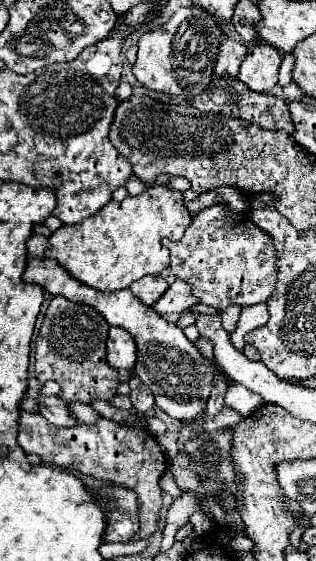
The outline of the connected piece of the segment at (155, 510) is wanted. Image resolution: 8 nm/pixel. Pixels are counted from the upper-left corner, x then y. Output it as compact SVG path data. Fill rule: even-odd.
M20 414L20 434L18 444L30 452L38 454L42 462L62 466L66 470L92 476L96 480L112 482L134 490L138 496L138 518L140 530L132 536L132 542L150 538L158 530L160 508L162 508L162 490L158 486L160 476L166 472L166 458L160 452L154 436L144 428L120 426L112 420L100 418L94 424L78 424L74 428L56 428L48 424L40 414ZM62 456L62 458L60 458Z

